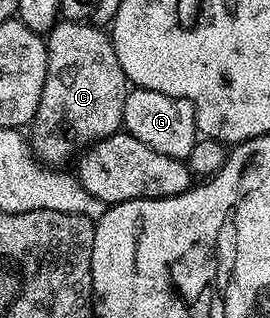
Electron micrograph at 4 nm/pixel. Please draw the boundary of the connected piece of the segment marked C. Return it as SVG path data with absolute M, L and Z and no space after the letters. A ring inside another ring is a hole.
M60 19L50 32L45 36L47 42L47 73L45 74L45 86L41 90L41 102L37 106L37 114L35 119L29 125L29 143L32 152L43 164L47 166L67 166L67 164L76 159L77 153L94 144L97 140L104 140L107 136L113 135L114 132L120 131L123 128L123 111L125 110L125 98L129 91L129 81L125 70L121 70L121 62L117 62L117 50L113 46L110 35L102 28L96 28L90 22L82 24L79 20Z

